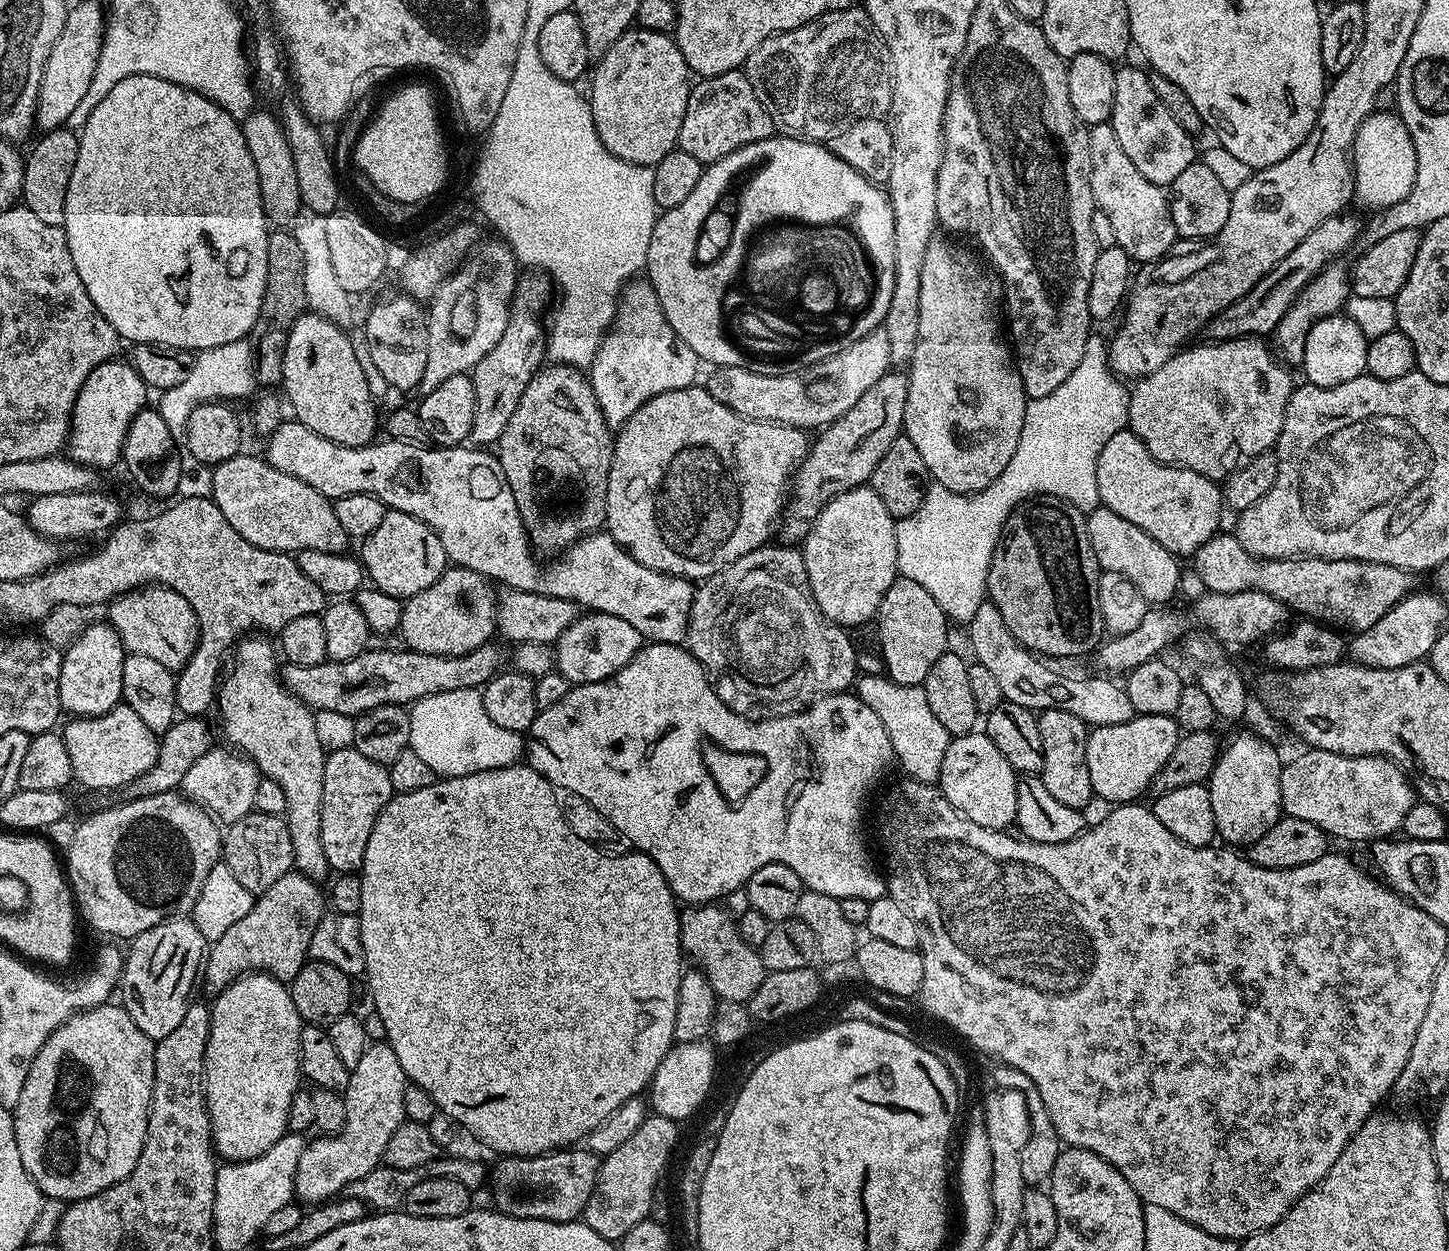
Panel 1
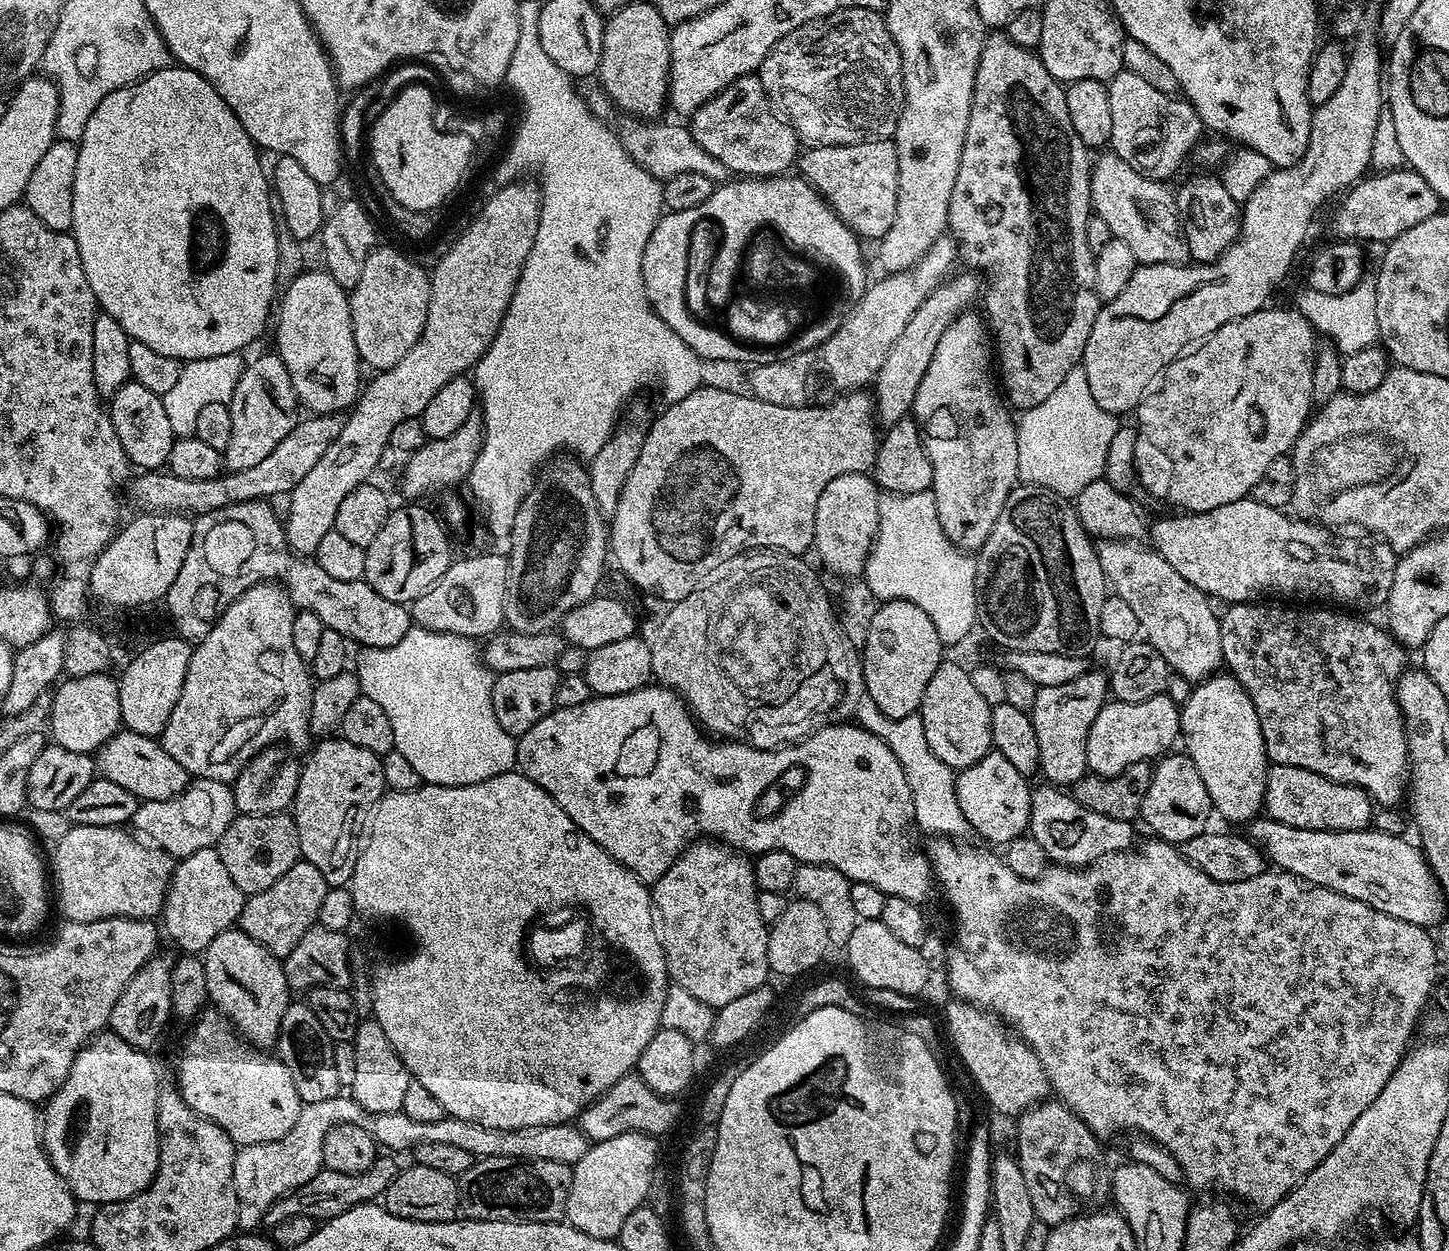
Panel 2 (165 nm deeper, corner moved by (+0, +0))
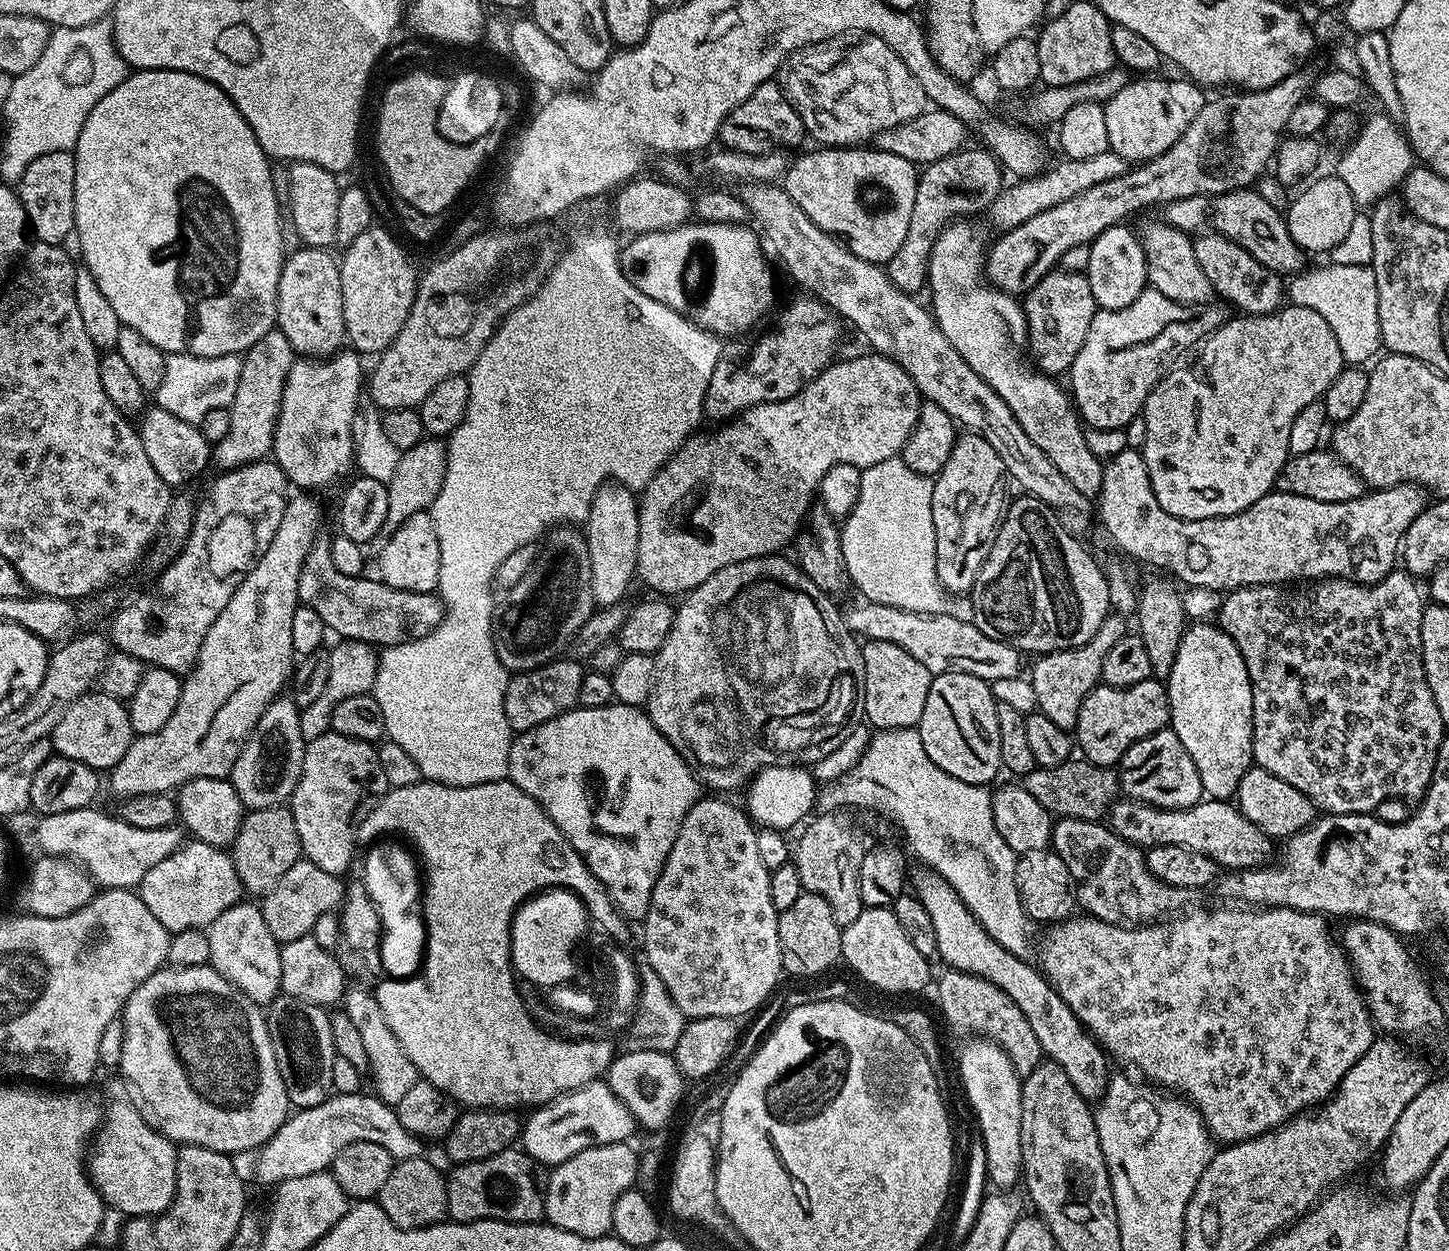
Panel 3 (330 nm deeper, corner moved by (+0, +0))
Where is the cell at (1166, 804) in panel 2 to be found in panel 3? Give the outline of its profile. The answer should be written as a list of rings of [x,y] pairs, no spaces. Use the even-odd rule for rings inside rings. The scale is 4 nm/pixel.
[[[1171,727],[1158,730],[1130,746],[1126,754],[1122,754],[1118,765],[1118,775],[1120,778],[1120,791],[1127,799],[1137,801],[1142,804],[1153,804],[1156,808],[1189,808],[1199,804],[1204,796],[1202,778],[1198,778],[1198,766],[1194,766],[1194,758],[1186,754],[1186,746],[1178,738],[1178,734],[1172,732]]]

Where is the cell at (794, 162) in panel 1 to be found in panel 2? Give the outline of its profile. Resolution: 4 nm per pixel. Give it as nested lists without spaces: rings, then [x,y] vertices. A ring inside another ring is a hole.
[[[796,174],[729,179],[713,187],[710,198],[706,198],[702,206],[681,212],[665,211],[654,226],[642,254],[642,278],[648,305],[656,311],[658,318],[662,318],[662,322],[666,322],[666,326],[670,326],[670,330],[674,330],[674,334],[678,334],[678,338],[682,338],[682,342],[686,342],[686,346],[690,346],[690,350],[694,350],[694,354],[700,356],[701,361],[758,365],[764,360],[758,352],[747,352],[744,348],[735,349],[726,345],[724,336],[716,336],[715,332],[708,332],[708,327],[692,324],[692,320],[688,320],[688,312],[684,312],[684,300],[680,300],[680,283],[690,275],[688,243],[692,240],[696,223],[703,216],[708,220],[717,220],[724,227],[724,241],[716,257],[710,260],[712,300],[724,300],[724,296],[728,296],[728,284],[732,284],[731,273],[736,267],[741,244],[744,244],[745,236],[752,231],[752,227],[762,222],[782,222],[785,226],[784,239],[793,249],[805,253],[817,252],[844,279],[843,287],[849,297],[858,298],[869,287],[870,279],[864,269],[864,252],[860,249],[861,241],[851,226],[842,222],[840,215],[826,203],[819,192],[813,190],[807,180]]]

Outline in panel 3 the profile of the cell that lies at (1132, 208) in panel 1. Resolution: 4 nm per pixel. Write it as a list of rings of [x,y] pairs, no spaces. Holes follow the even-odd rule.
[[[1157,218],[1152,220],[1144,229],[1139,229],[1140,245],[1146,254],[1148,267],[1148,284],[1158,290],[1175,304],[1185,306],[1208,306],[1213,303],[1214,293],[1210,286],[1210,278],[1198,266],[1198,258],[1194,254],[1193,237],[1187,232],[1170,226],[1167,220]]]

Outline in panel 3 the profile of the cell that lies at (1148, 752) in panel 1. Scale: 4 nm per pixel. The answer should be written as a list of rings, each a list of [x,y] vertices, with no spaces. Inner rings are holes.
[[[1153,678],[1146,682],[1138,682],[1129,688],[1111,688],[1109,684],[1101,683],[1082,702],[1082,710],[1078,710],[1078,722],[1074,729],[1074,740],[1082,751],[1083,759],[1091,764],[1097,764],[1103,768],[1119,765],[1122,754],[1134,746],[1142,738],[1154,734],[1158,730],[1169,727],[1170,706],[1168,705],[1168,690],[1161,681]]]

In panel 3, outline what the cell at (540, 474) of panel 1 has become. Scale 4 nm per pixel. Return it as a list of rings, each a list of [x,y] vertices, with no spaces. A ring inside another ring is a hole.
[[[557,526],[547,533],[543,544],[530,571],[507,589],[512,605],[501,620],[499,617],[494,632],[498,658],[512,674],[534,670],[557,659],[563,653],[560,651],[575,641],[594,611],[585,533],[576,526]]]

